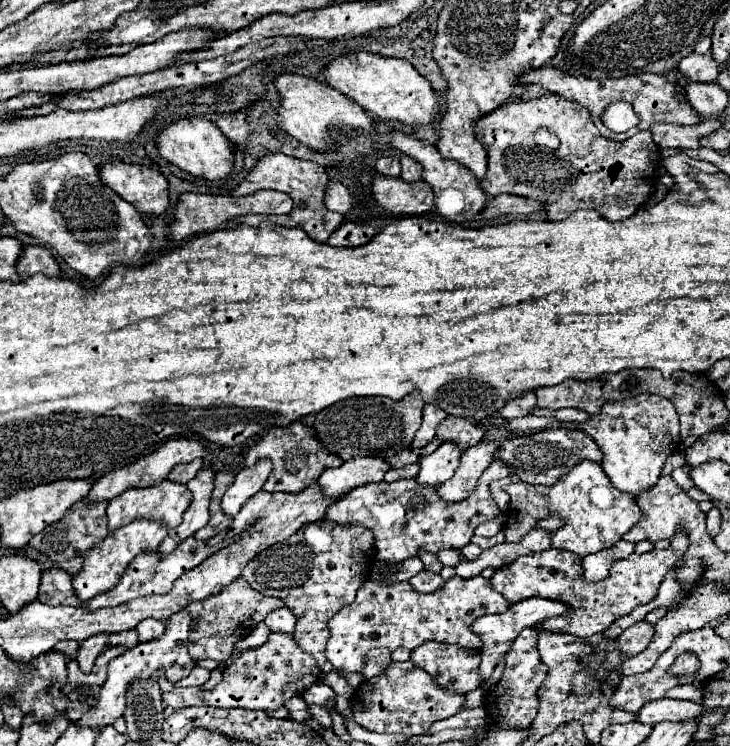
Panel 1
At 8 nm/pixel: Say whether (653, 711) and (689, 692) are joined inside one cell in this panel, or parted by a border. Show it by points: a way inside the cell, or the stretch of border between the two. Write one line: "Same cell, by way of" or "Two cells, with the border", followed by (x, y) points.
Two cells, with the border (666, 696), (671, 699), (696, 701), (701, 703)

